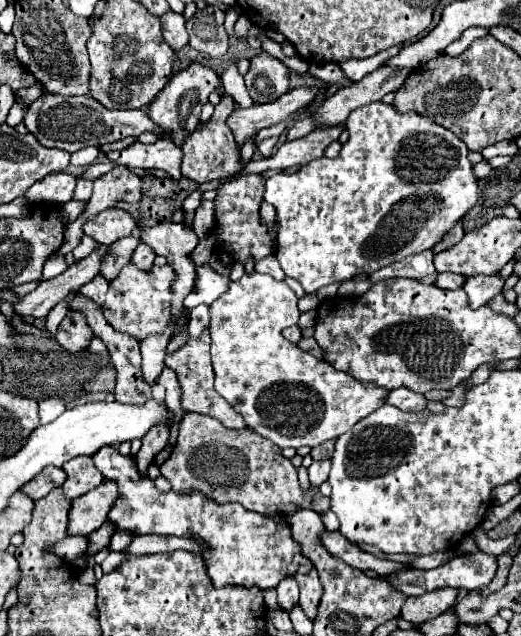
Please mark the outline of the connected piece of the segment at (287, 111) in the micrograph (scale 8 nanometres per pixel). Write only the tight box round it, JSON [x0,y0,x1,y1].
[227,87,317,148]

